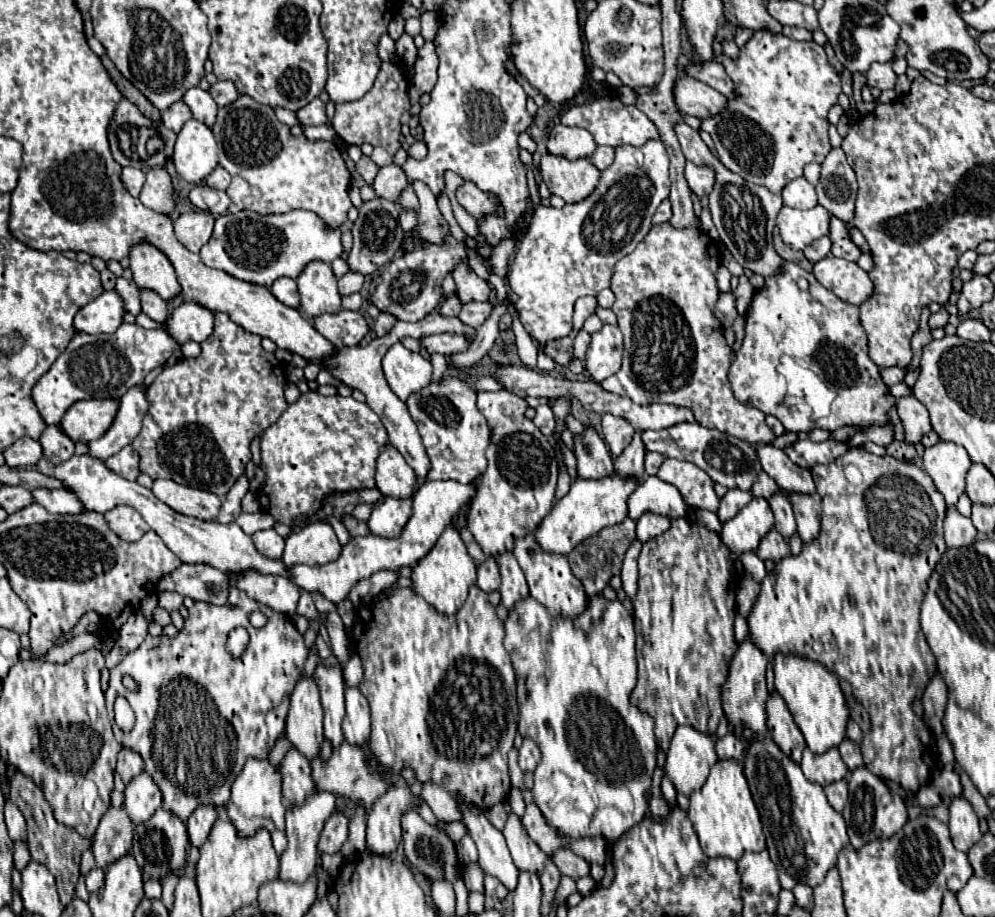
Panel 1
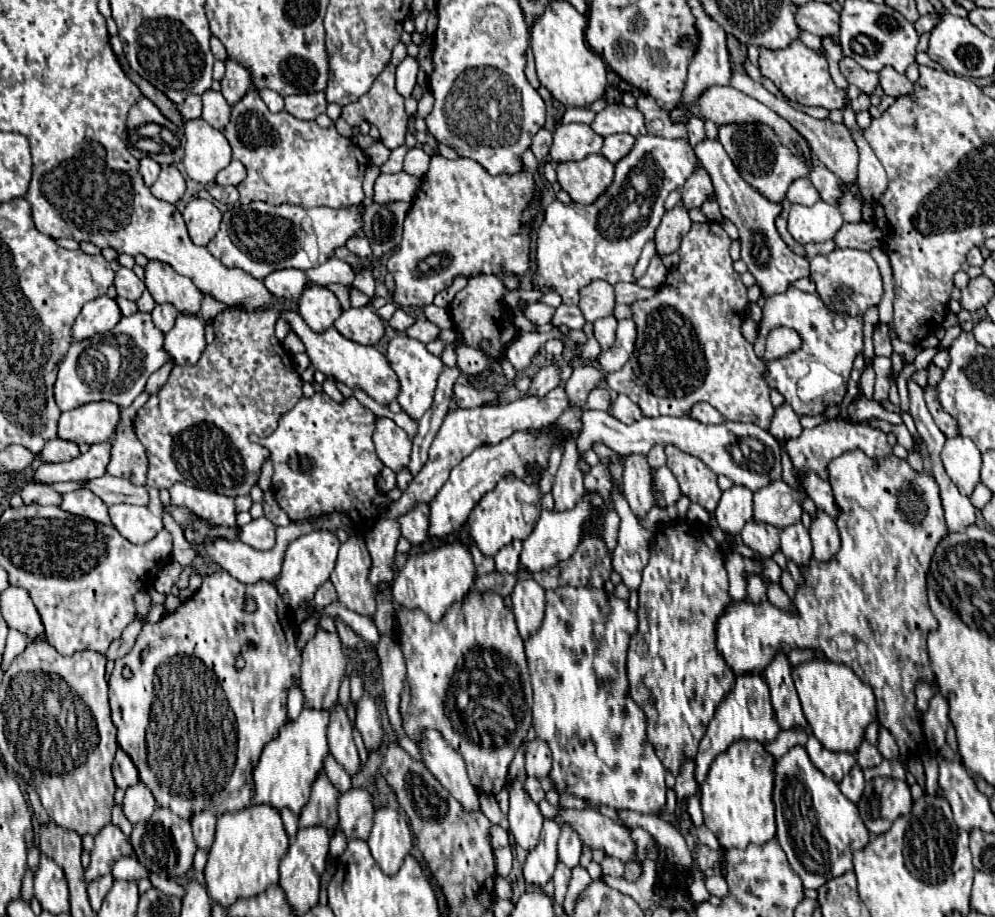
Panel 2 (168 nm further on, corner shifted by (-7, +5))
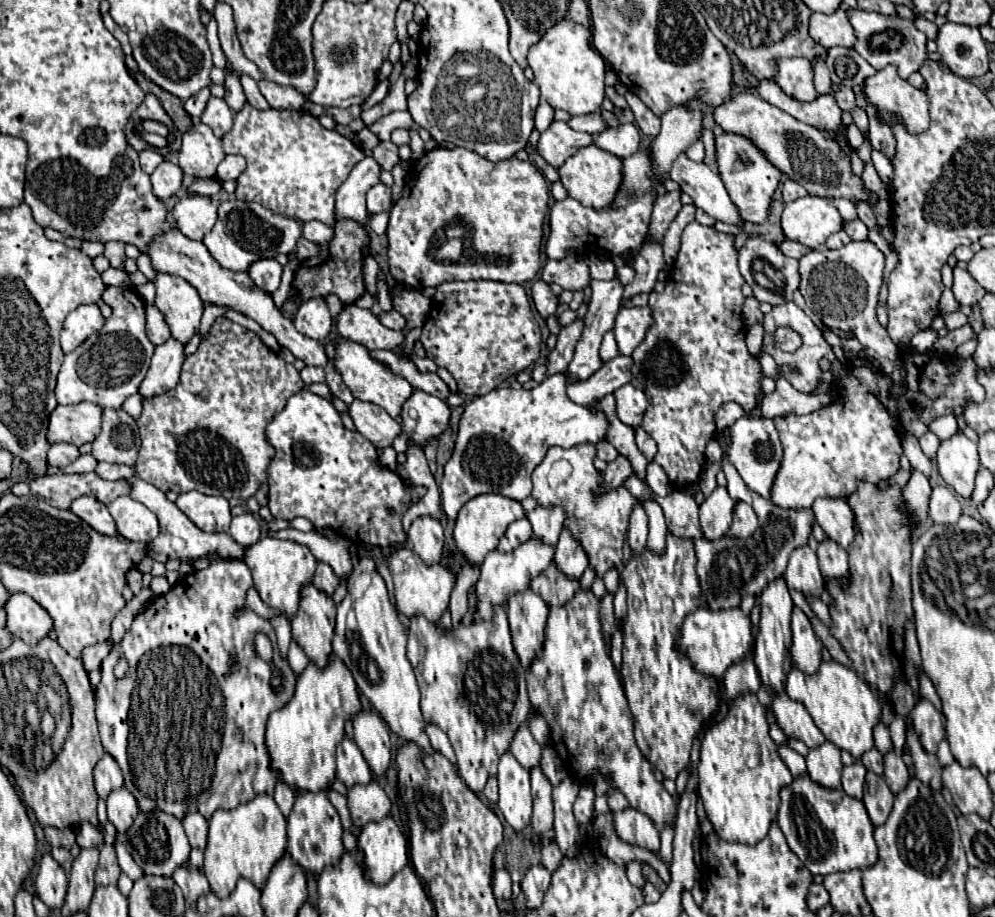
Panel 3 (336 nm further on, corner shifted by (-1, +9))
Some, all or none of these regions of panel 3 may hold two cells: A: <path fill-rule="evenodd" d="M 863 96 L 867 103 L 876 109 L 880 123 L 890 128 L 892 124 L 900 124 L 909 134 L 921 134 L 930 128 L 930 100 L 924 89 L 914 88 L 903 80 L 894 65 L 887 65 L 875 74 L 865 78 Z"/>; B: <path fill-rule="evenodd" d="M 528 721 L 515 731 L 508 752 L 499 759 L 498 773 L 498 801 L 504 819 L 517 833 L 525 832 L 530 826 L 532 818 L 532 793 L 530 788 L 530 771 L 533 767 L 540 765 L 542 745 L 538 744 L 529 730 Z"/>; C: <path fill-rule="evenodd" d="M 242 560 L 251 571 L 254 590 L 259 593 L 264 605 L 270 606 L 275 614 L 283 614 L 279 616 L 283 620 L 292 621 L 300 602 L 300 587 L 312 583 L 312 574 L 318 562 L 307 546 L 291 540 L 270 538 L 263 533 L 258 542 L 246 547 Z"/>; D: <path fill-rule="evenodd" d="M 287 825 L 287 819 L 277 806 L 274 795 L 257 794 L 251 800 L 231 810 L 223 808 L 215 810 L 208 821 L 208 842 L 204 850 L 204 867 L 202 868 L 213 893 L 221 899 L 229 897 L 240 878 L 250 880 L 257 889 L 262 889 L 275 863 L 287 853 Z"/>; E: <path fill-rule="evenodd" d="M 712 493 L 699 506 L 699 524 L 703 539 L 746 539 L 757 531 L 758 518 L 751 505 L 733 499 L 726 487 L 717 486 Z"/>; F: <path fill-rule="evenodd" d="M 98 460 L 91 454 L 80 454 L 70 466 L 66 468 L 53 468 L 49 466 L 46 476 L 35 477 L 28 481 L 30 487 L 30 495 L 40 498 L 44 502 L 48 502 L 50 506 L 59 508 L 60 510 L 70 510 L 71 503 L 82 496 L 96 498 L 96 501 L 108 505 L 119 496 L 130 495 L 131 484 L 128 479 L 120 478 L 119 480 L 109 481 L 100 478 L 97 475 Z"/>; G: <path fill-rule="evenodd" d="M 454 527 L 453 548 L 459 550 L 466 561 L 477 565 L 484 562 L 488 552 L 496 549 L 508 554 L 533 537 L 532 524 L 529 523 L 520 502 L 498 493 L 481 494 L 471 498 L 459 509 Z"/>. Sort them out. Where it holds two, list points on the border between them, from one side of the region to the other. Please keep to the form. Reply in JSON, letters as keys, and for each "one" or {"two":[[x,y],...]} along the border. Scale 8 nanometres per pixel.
{"A":"one","B":{"two":[[510,751],[519,762],[529,771]]},"C":"one","D":"one","E":{"two":[[736,499],[732,507],[731,523],[726,530],[726,536]]},"F":{"two":[[95,471],[79,473],[59,471],[46,475]]},"G":{"two":[[525,517],[515,519],[506,528],[498,540],[496,549]]}}

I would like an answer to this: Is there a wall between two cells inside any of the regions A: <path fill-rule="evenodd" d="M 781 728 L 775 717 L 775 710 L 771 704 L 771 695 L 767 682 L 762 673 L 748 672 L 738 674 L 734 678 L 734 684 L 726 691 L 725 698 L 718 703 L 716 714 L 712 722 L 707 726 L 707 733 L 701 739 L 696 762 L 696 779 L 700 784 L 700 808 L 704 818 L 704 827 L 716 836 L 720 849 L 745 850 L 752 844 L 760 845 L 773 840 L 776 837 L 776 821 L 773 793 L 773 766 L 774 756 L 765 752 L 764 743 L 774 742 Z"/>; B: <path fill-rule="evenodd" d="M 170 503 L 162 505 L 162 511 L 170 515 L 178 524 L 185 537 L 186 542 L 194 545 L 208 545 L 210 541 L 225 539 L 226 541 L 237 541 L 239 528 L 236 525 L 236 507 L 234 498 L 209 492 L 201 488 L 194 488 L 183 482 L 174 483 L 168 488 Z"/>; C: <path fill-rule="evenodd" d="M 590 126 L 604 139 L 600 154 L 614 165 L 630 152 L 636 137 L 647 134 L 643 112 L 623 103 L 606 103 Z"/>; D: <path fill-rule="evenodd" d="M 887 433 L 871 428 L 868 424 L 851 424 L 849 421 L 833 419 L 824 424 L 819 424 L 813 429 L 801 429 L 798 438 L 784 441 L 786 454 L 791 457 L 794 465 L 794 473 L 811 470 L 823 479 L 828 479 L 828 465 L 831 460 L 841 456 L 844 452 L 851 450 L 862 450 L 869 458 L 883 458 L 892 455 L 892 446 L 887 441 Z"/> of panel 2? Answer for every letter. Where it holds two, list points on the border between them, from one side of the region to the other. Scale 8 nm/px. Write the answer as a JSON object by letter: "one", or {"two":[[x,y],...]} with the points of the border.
{"A":{"two":[[763,743],[755,739],[737,739],[712,760],[700,784]]},"B":{"two":[[170,503],[187,507],[199,517],[211,523],[235,525]]},"C":{"two":[[635,137],[630,133],[620,132],[608,135],[604,139]]},"D":"one"}

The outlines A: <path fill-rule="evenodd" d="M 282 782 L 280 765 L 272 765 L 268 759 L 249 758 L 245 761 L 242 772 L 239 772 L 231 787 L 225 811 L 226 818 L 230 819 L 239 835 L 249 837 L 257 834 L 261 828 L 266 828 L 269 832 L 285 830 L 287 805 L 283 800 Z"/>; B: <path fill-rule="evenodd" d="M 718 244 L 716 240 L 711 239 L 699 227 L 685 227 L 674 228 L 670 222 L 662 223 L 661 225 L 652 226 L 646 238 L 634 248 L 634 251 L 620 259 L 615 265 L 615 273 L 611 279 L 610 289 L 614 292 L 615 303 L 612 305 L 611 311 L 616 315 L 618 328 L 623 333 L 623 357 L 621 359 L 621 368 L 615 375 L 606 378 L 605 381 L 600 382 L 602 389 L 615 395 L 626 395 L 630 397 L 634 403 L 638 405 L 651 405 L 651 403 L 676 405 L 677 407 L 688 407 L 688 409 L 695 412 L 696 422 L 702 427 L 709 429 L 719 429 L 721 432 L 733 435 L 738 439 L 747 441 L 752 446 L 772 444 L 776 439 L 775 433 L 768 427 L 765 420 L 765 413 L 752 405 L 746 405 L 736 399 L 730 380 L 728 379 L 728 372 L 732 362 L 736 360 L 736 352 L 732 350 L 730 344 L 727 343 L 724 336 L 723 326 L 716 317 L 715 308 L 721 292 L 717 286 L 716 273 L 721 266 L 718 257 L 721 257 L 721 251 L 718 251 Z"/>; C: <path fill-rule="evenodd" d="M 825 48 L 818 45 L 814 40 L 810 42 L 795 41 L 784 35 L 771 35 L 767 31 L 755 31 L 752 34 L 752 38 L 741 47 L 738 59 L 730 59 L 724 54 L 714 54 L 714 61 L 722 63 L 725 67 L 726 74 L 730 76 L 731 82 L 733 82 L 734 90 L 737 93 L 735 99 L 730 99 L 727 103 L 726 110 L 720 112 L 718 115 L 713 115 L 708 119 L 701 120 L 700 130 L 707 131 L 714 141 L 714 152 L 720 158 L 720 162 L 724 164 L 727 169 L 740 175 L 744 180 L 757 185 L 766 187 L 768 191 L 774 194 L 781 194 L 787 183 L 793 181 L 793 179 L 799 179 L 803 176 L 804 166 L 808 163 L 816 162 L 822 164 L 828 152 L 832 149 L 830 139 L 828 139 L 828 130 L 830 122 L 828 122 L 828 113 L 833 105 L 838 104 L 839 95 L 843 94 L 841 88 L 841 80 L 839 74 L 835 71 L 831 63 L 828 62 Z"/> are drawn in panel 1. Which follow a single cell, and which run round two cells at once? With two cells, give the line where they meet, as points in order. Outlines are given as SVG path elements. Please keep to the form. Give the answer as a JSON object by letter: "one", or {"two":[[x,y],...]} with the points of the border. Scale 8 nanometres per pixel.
{"A":"one","B":"one","C":"one"}

